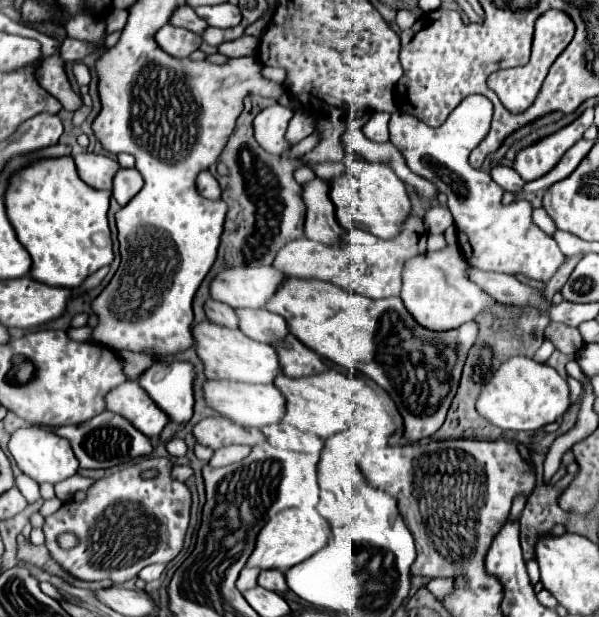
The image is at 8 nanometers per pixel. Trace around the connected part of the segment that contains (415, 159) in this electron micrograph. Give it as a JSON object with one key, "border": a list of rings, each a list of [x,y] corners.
{"border":[[[485,96],[465,98],[437,130],[417,122],[413,116],[393,112],[389,120],[391,144],[403,154],[413,174],[433,182],[439,192],[447,194],[447,208],[455,218],[457,240],[471,266],[503,274],[521,272],[533,280],[545,282],[557,272],[561,260],[565,260],[557,242],[533,224],[529,202],[519,200],[503,206],[501,186],[497,186],[489,174],[471,168],[467,162],[471,150],[489,132],[491,114],[493,104]]]}

